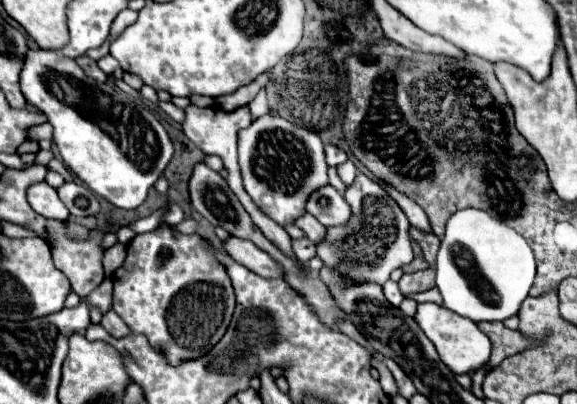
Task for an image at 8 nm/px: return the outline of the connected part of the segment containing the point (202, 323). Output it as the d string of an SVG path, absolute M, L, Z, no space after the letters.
M160 224L156 230L138 234L126 250L124 264L112 274L114 300L112 308L130 326L132 332L146 334L154 348L162 348L174 364L194 356L204 356L226 332L234 314L236 296L232 280L224 264L214 256L212 244L198 234L180 234L168 224Z

